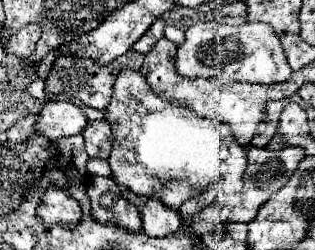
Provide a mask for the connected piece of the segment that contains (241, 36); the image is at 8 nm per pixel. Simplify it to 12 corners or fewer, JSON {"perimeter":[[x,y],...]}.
{"perimeter":[[268,24],[186,30],[186,78],[284,82],[292,70]]}

